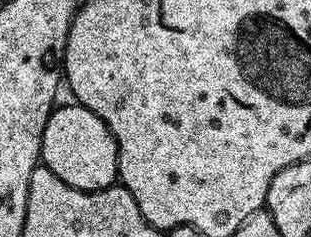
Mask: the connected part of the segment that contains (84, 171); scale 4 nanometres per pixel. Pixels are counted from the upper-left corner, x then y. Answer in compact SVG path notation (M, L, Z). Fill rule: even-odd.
M56 105L45 124L45 132L39 149L42 165L47 166L49 172L53 172L53 176L65 180L65 184L69 184L78 190L104 190L116 185L119 177L119 149L115 143L115 138L109 132L107 125L101 120L101 116L89 112L89 108L84 106L70 105Z

